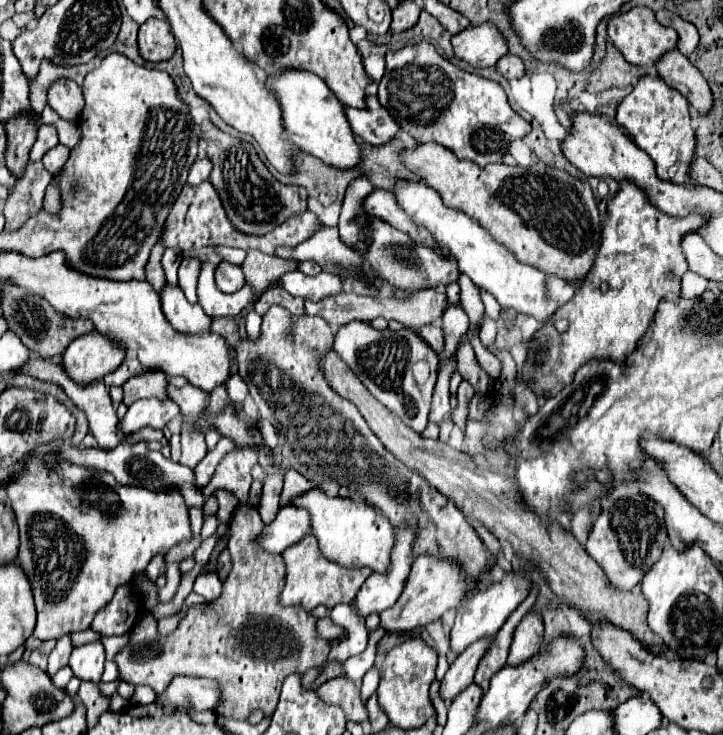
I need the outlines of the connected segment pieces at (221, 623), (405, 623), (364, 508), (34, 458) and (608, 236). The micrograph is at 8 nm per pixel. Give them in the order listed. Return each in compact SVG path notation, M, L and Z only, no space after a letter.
M236 507L230 521L232 537L228 541L232 571L222 587L220 599L208 607L190 607L178 629L166 637L156 631L156 619L150 613L144 615L132 629L128 645L114 657L120 681L134 687L150 685L160 695L176 675L214 679L220 683L224 695L220 715L248 719L254 709L262 709L266 717L272 715L280 687L288 675L304 675L308 669L324 665L330 645L318 637L316 617L300 607L284 607L280 603L286 577L284 559L256 547L260 527L262 521L254 507Z
M420 555L412 565L410 577L406 581L400 599L394 603L392 609L380 613L382 625L388 629L388 633L406 633L418 625L440 621L446 611L456 609L460 601L466 599L478 587L478 581L480 579L468 575L456 559L438 559L432 555Z
M312 489L294 499L294 505L312 515L312 535L318 539L320 551L328 559L334 559L344 567L368 567L376 573L386 571L390 563L390 551L394 547L394 527L386 519L378 517L372 507L348 497L328 497L320 489Z
M54 439L52 443L38 445L36 449L28 451L28 455L22 459L24 473L16 473L6 487L16 523L20 527L18 561L32 583L38 609L34 637L42 641L58 639L60 635L66 635L66 631L88 629L94 615L114 597L120 585L130 583L134 575L144 571L156 553L168 553L168 549L190 539L192 535L188 507L176 489L172 489L168 497L158 497L130 485L122 487L114 481L114 475L60 459L60 449L62 439Z
M620 183L620 191L608 201L608 217L604 221L604 235L602 245L596 255L596 263L592 273L586 277L586 281L578 287L572 301L562 305L556 311L558 319L568 319L570 329L562 335L552 327L552 323L546 323L542 331L534 335L530 341L528 359L522 365L520 373L532 381L532 387L538 393L548 395L556 383L568 385L572 383L572 377L576 373L576 367L582 367L584 363L592 359L612 359L616 363L624 363L626 357L636 349L640 337L646 333L658 303L668 295L680 295L680 281L682 275L688 271L688 263L684 259L680 239L688 233L696 233L704 225L702 215L686 215L686 217L668 217L664 215L656 205L648 201L646 191L640 191L640 187L632 183Z

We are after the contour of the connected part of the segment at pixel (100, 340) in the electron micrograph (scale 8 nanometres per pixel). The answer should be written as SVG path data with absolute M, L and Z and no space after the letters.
M92 331L68 345L62 355L62 365L76 383L92 383L116 371L124 357L124 347L112 343L112 339L100 335L100 331Z

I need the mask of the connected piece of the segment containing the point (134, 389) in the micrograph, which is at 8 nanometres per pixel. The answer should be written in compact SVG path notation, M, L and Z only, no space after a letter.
M152 371L152 373L144 373L144 375L136 375L132 379L128 379L122 389L124 389L124 397L122 403L126 407L130 407L136 399L146 399L146 397L158 397L158 399L166 399L166 375L160 371Z

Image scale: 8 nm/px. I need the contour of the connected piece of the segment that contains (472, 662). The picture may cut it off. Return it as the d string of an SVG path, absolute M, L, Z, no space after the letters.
M484 637L478 639L476 643L468 645L450 665L442 685L440 685L440 693L444 701L452 701L458 693L462 693L468 685L472 685L474 681L474 673L476 667L480 663L480 659L488 653L488 643L492 641L492 637Z

